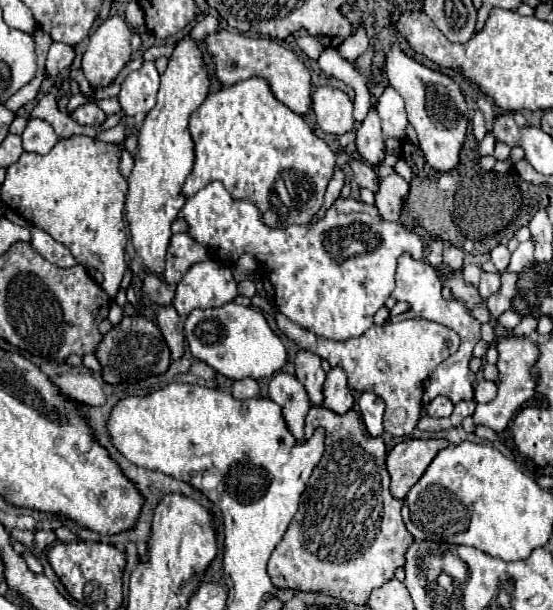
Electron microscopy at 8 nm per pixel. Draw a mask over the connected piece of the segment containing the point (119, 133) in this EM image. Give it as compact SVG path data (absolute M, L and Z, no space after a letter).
M119 123L117 127L113 127L113 129L107 129L107 131L101 131L99 135L97 135L97 139L101 139L101 141L105 141L105 143L123 143L123 139L125 139L125 125L123 123Z

